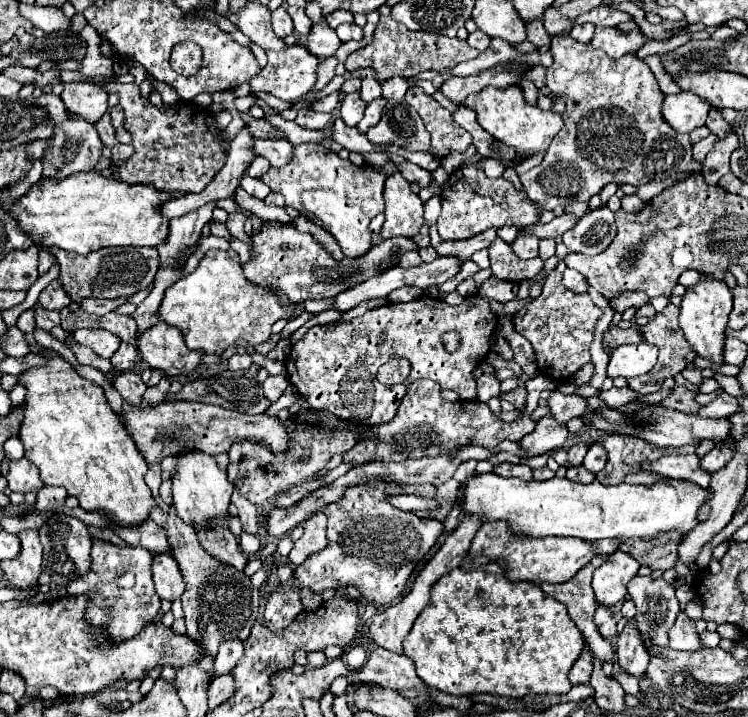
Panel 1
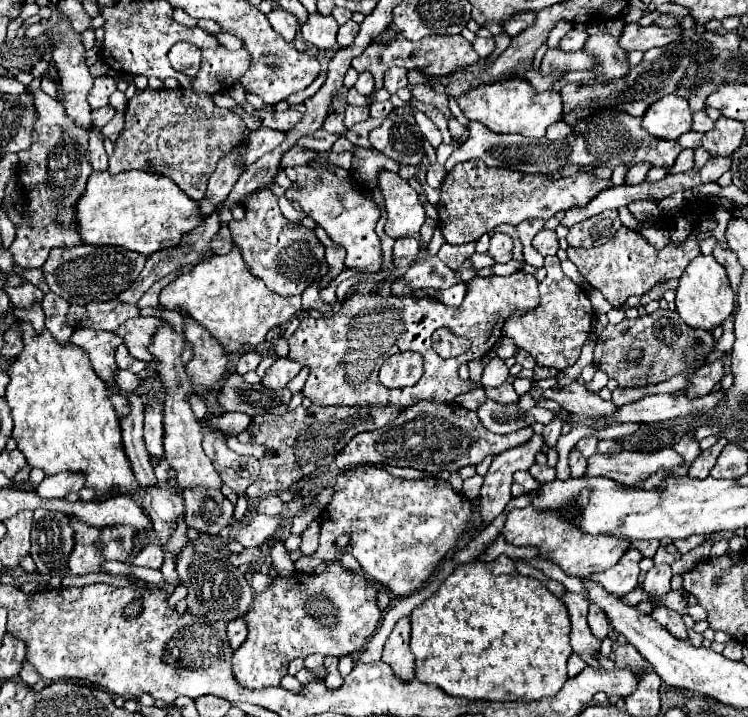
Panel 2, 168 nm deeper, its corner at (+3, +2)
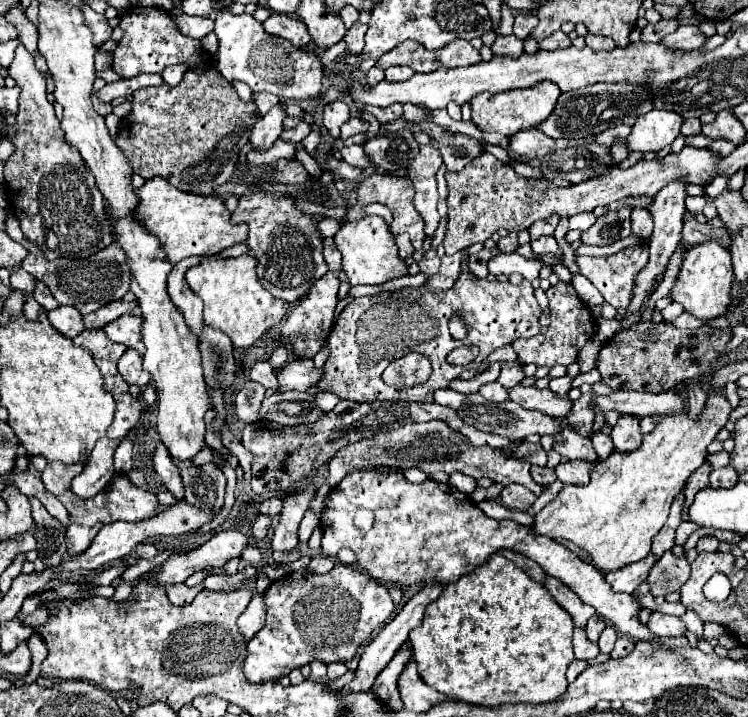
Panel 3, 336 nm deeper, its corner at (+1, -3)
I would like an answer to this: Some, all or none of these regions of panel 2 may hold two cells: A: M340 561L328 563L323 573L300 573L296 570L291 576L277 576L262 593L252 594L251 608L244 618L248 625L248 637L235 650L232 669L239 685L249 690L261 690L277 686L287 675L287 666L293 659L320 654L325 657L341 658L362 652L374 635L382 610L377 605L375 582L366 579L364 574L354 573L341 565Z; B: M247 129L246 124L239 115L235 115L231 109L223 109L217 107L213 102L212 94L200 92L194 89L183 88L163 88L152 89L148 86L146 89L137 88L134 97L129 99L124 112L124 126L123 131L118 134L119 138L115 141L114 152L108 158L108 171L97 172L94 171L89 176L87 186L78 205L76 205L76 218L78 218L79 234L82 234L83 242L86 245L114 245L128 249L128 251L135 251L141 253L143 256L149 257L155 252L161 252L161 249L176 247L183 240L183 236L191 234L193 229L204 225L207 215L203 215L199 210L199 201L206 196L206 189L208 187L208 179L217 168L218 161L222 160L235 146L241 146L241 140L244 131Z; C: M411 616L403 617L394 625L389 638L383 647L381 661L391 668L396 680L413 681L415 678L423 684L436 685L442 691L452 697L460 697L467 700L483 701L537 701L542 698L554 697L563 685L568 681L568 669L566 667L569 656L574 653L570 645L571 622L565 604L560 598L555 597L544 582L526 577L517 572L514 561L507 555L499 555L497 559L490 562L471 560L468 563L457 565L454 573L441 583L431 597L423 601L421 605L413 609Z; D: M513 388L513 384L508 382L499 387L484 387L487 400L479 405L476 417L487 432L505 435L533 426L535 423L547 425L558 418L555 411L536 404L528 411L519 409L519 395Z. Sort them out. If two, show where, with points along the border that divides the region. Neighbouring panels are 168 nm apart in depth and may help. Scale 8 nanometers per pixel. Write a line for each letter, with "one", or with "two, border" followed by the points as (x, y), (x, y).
A: one
B: two, border (107, 172), (139, 169), (163, 174), (198, 201)
C: two, border (408, 617), (410, 626), (409, 647), (414, 657), (414, 675), (416, 677)
D: two, border (487, 398), (493, 398), (504, 403), (516, 402)

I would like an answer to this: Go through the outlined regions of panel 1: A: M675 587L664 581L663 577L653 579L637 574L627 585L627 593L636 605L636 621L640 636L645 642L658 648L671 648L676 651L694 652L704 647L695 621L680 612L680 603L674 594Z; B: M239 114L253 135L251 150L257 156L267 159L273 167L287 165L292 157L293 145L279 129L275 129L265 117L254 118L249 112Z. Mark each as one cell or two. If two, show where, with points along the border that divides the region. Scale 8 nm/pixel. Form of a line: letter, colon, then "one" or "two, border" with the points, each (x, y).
A: two, border (679, 611), (668, 631), (669, 647)
B: two, border (282, 136), (267, 137), (253, 138)

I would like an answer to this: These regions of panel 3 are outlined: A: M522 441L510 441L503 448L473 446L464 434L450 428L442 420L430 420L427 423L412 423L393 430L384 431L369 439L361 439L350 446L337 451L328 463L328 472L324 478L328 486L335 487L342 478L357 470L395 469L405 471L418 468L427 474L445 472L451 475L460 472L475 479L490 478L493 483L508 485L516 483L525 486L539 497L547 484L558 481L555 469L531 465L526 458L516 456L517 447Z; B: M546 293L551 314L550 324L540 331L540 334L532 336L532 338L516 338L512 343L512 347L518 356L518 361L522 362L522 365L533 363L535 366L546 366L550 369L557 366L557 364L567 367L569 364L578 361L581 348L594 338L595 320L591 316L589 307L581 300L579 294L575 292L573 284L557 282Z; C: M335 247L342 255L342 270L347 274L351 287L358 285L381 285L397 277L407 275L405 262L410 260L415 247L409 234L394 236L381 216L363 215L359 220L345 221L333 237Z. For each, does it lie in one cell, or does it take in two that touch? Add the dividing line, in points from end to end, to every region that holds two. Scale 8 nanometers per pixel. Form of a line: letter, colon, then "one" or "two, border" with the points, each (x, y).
A: two, border (531, 465), (529, 468), (530, 476), (537, 483), (544, 486)
B: one
C: two, border (394, 237), (394, 244), (398, 255), (406, 260)

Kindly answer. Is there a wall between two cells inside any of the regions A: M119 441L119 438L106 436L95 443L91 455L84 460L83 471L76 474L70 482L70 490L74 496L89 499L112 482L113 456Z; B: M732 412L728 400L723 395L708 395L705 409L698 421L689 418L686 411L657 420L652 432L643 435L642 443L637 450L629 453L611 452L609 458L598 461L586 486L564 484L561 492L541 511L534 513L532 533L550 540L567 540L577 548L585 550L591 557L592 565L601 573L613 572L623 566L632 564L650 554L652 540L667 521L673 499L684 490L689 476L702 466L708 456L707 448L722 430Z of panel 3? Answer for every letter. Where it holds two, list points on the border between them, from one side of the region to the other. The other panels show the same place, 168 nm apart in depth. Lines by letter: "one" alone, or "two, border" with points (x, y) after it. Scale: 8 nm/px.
A: one
B: one

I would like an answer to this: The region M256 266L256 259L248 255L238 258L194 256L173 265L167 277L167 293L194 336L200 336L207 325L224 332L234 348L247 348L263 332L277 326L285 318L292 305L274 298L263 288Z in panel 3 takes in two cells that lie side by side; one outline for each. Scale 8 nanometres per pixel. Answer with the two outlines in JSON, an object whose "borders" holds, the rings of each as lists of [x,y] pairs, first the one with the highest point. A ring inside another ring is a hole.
{"borders":[[[[215,255],[202,257],[201,262],[187,270],[184,276],[187,286],[203,302],[205,324],[224,332],[230,338],[234,348],[251,346],[263,332],[277,326],[292,306],[285,300],[274,298],[272,294],[263,288],[257,277],[256,266],[256,259],[248,255],[239,256],[238,258],[221,258]]],[[[188,257],[173,265],[167,277],[167,293],[173,305],[183,314],[185,323],[194,336],[200,336],[206,325],[204,322],[204,305],[199,296],[193,294],[185,281],[185,274],[201,262],[202,257]]]]}

